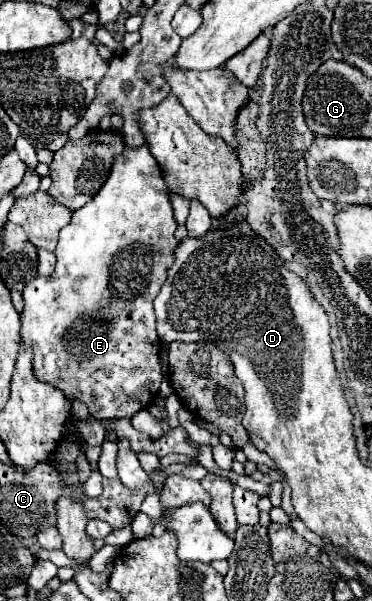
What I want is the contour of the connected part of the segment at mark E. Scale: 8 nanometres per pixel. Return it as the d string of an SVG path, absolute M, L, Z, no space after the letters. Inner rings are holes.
M126 146L122 154L114 158L110 178L104 182L104 186L98 190L98 194L84 204L80 210L72 212L70 224L60 230L60 240L56 246L56 272L48 278L38 276L36 280L28 282L28 286L22 292L24 300L24 310L20 312L20 348L32 352L32 372L40 382L46 382L54 388L60 388L68 400L78 400L84 402L90 410L90 414L96 420L108 420L108 418L124 418L124 416L134 416L142 408L148 408L152 400L156 400L160 382L162 382L162 368L160 368L160 338L156 334L156 316L154 316L154 298L158 296L162 284L168 278L168 268L174 264L174 250L178 246L178 240L174 238L176 230L176 220L174 220L174 208L170 202L170 190L164 182L164 174L156 158L150 154L148 146L140 148L130 148Z

